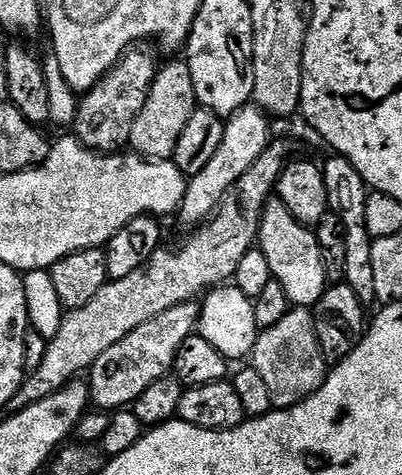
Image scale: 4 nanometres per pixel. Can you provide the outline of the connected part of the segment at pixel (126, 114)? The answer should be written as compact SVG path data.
M136 46L125 52L120 61L81 97L72 130L84 148L97 154L112 154L128 144L134 119L145 105L158 71L158 60L144 48L147 47Z

